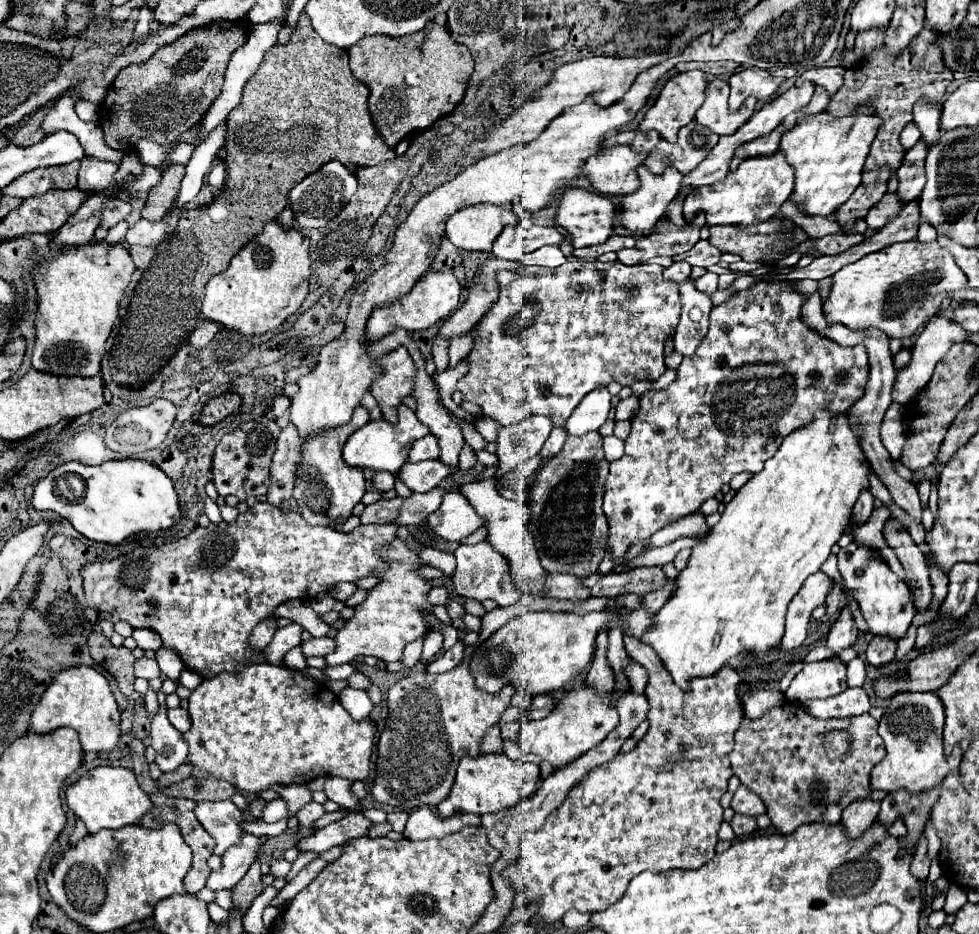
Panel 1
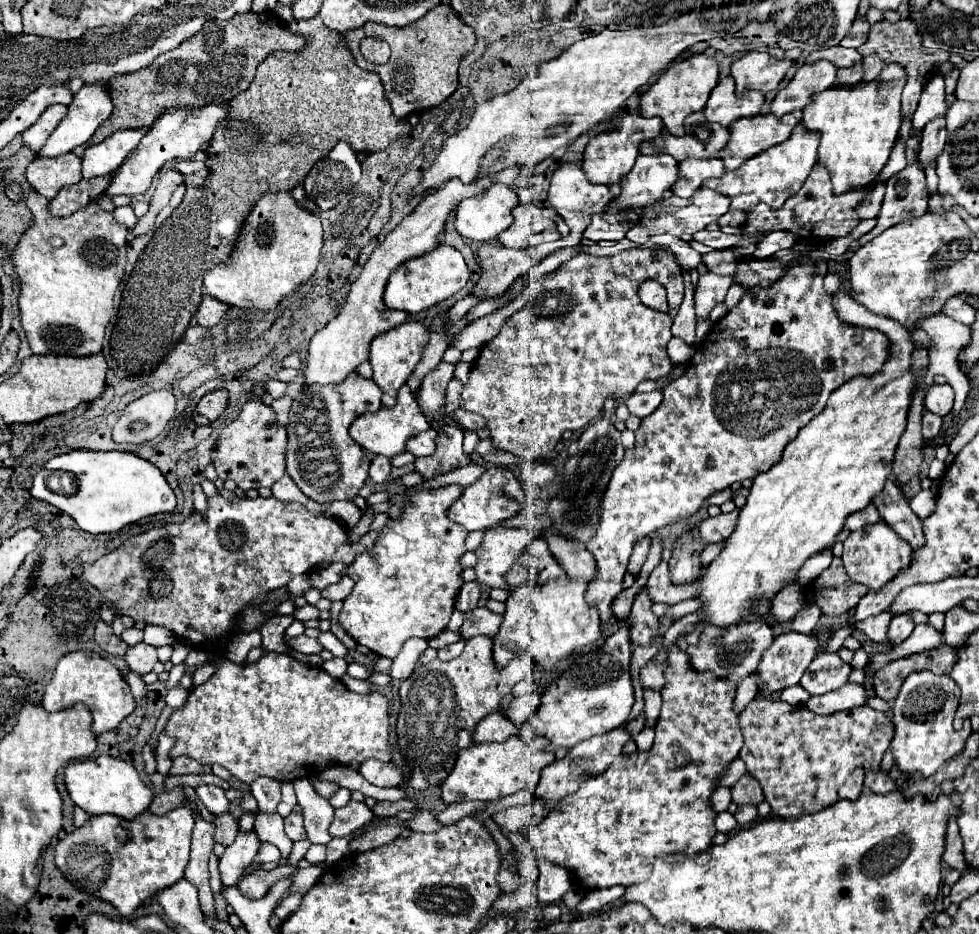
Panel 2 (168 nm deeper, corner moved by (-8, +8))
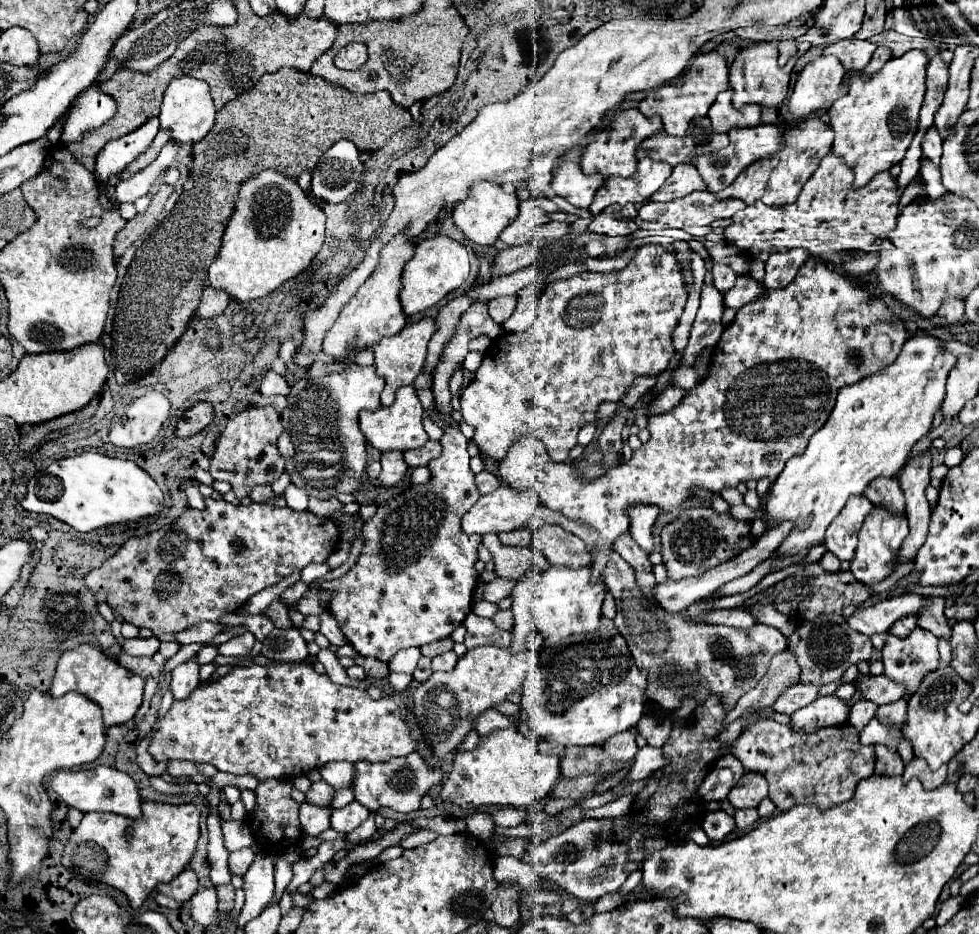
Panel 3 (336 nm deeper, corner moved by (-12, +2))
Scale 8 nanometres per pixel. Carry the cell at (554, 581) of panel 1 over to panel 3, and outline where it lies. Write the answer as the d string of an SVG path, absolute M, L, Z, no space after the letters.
M483 534L483 546L491 552L495 562L495 572L499 578L519 580L533 566L541 570L549 568L549 562L541 558L541 554L533 554L529 548L505 546L499 542L497 534Z

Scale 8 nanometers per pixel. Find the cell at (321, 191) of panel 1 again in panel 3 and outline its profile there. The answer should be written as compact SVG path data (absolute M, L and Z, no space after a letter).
M339 140L317 162L311 180L311 192L331 204L351 196L361 180L363 164L359 150L349 140Z

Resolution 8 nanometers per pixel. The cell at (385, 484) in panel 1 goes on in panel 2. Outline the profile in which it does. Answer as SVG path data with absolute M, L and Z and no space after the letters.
M375 456L373 462L371 462L371 468L369 468L369 478L371 478L373 482L383 484L383 482L389 480L391 468L393 468L393 466L391 466L391 458L387 458L387 456Z

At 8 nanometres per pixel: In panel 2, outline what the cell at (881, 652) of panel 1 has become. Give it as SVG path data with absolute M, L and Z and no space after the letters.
M905 614L893 616L893 620L891 620L891 624L889 624L889 632L887 632L889 644L891 644L891 646L901 644L903 640L907 640L907 638L911 636L913 628L915 628L915 624L909 620L909 616L905 616Z

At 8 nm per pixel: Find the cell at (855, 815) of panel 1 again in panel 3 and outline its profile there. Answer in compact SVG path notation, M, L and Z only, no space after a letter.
M875 744L875 774L879 776L901 776L903 760L897 750L885 744Z

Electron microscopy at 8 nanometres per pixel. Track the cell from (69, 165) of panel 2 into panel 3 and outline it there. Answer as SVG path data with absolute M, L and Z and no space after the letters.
M149 118L141 128L125 134L117 140L111 140L97 156L95 178L105 184L109 174L125 170L139 154L143 154L159 132L159 118Z

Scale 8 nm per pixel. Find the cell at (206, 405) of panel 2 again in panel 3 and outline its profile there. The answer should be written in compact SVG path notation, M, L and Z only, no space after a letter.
M197 402L177 422L175 436L177 438L189 438L189 436L201 432L211 420L213 420L213 406L209 402Z

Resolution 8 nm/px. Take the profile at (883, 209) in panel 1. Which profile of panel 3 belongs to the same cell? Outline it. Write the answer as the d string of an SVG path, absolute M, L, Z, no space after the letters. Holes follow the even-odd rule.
M925 332L925 334L911 336L905 342L899 358L891 366L887 366L885 370L881 370L877 374L863 378L857 384L843 386L839 390L837 404L835 404L829 420L825 422L825 426L821 430L817 430L811 436L805 454L789 460L785 464L785 468L779 474L779 478L771 490L771 496L765 504L767 528L779 526L785 520L797 522L795 528L791 530L791 534L781 544L781 548L775 552L775 558L779 558L783 554L797 554L805 548L813 548L813 546L823 544L823 536L825 536L827 526L843 510L849 496L861 496L865 486L873 478L879 478L879 476L891 478L891 476L895 476L895 472L901 470L913 444L917 440L921 440L931 430L933 416L945 398L947 376L955 364L957 364L957 356L949 354L939 338ZM809 518L811 518L811 524L805 526L803 522Z

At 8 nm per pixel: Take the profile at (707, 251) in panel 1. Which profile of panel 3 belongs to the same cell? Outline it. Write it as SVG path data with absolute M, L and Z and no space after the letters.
M829 152L819 168L813 172L813 176L807 180L807 184L803 186L801 194L797 196L797 200L793 204L785 204L785 206L765 206L763 202L755 202L751 206L747 206L745 210L739 210L731 220L731 224L723 230L725 240L729 244L735 244L741 250L747 250L749 256L767 262L767 258L773 252L787 252L791 248L805 248L809 254L821 258L823 262L831 262L831 264L843 264L845 260L845 252L871 252L871 250L881 250L887 244L887 234L891 228L895 228L897 224L897 216L899 216L899 194L897 194L897 180L889 174L877 174L867 186L855 188L853 186L854 173L849 166L839 156L835 156L833 152Z

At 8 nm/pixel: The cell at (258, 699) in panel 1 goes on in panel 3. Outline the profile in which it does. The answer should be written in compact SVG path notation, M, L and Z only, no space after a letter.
M267 664L241 666L215 682L201 682L185 700L175 700L171 710L161 718L155 734L151 734L149 752L159 762L189 760L209 762L221 772L251 774L265 778L303 776L327 762L385 762L395 756L407 756L417 750L399 706L391 696L373 700L365 690L341 686L325 674L317 674L309 664Z

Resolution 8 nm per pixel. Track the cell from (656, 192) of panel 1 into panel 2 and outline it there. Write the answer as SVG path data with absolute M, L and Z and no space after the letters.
M639 154L633 170L621 182L621 192L613 200L613 208L639 210L671 196L671 188L679 178L679 162L667 154Z

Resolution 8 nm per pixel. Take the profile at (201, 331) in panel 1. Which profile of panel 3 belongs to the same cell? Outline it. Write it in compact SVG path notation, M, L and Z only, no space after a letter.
M205 286L199 308L197 308L197 316L201 318L213 318L217 314L221 314L229 304L229 294L225 290L217 290L213 286Z

